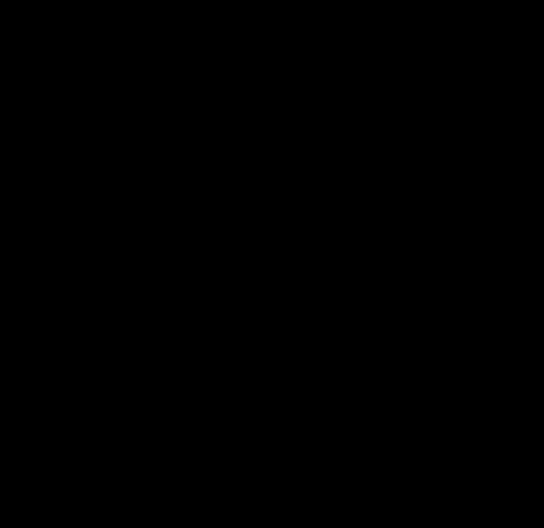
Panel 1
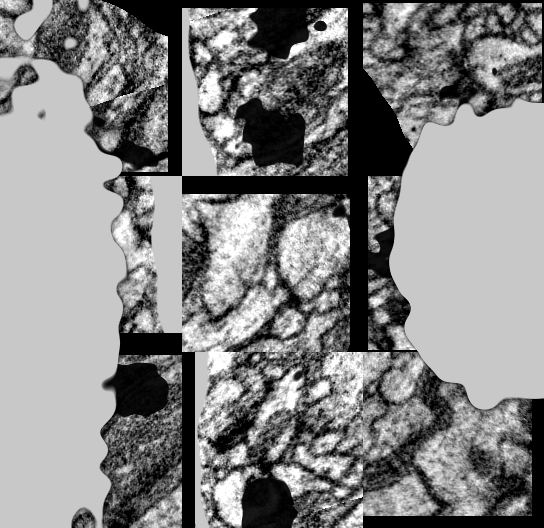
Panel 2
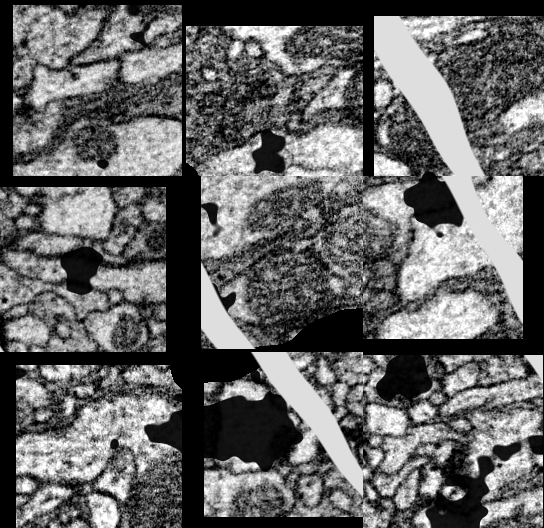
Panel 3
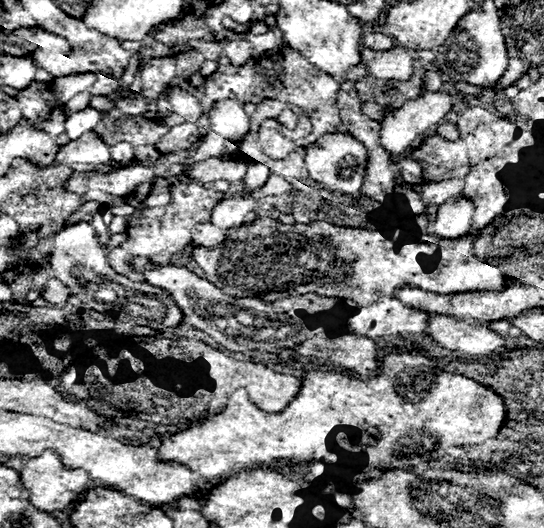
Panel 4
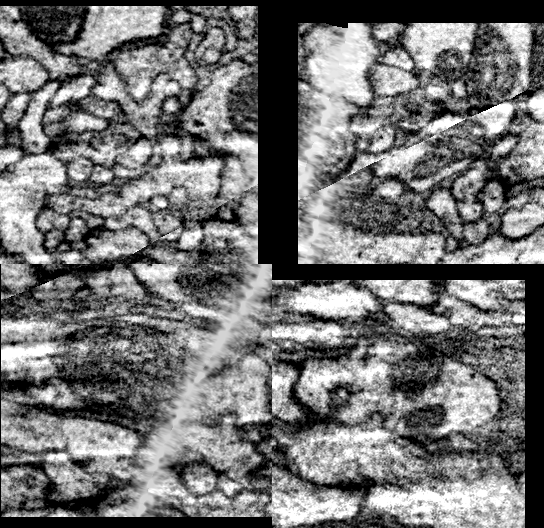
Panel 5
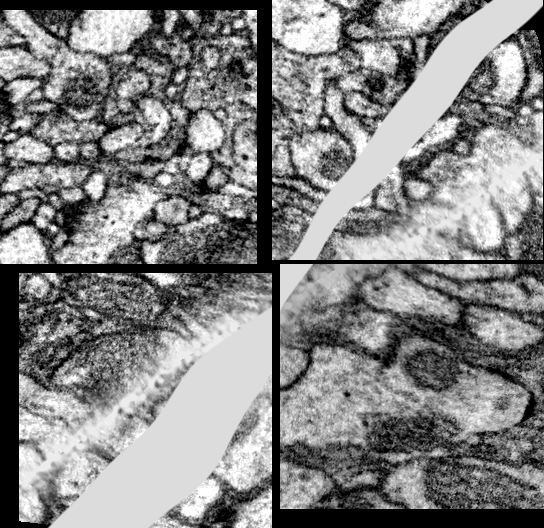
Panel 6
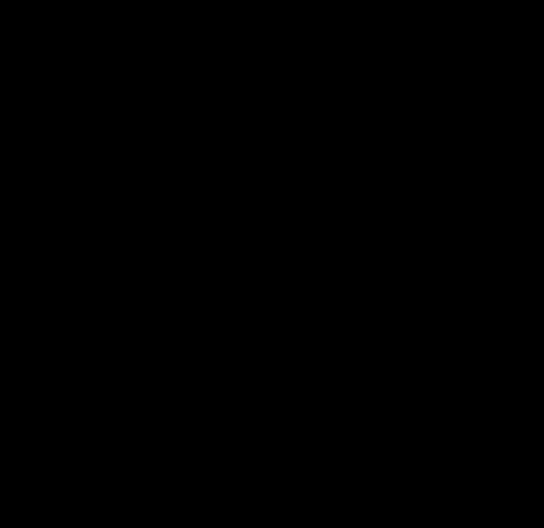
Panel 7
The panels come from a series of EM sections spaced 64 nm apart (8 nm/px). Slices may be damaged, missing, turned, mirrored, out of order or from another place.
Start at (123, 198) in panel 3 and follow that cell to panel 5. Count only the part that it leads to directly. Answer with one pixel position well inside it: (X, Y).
(398, 58)

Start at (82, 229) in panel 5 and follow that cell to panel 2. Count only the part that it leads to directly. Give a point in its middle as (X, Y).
(507, 13)

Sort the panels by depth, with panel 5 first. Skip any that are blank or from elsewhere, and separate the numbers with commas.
5, 2, 4, 6, 3

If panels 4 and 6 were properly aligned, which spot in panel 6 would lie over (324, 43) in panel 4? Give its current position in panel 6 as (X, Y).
(304, 30)

